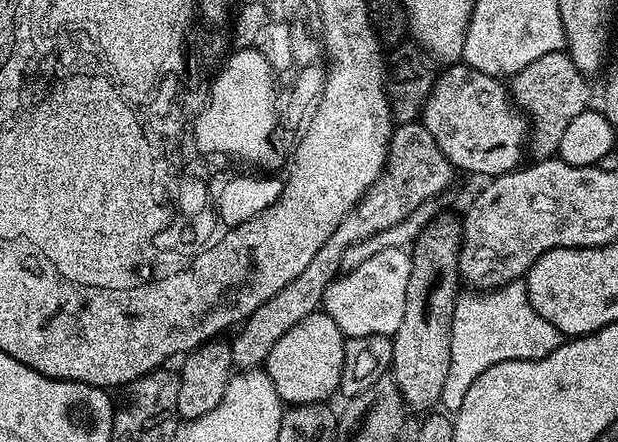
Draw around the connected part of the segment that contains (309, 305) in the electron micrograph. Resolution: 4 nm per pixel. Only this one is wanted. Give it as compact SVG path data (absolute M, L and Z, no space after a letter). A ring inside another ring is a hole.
M420 120L400 123L393 131L385 168L375 184L371 184L371 188L355 204L355 208L351 208L351 212L347 212L347 216L339 220L339 228L335 228L335 232L327 236L327 244L323 244L323 248L315 252L311 264L307 264L307 268L303 268L303 272L299 272L299 276L295 276L295 280L287 284L287 288L279 288L279 292L275 292L271 300L255 308L253 315L245 319L236 331L237 339L231 342L234 367L238 371L264 367L271 348L275 348L276 342L284 333L291 332L291 328L295 328L299 320L318 313L327 288L342 273L343 252L399 224L404 218L411 216L411 212L415 212L419 204L434 201L438 197L436 194L443 193L452 184L453 177L453 165L449 163L447 156L443 156L443 152L439 152L439 144L435 144L425 123Z

